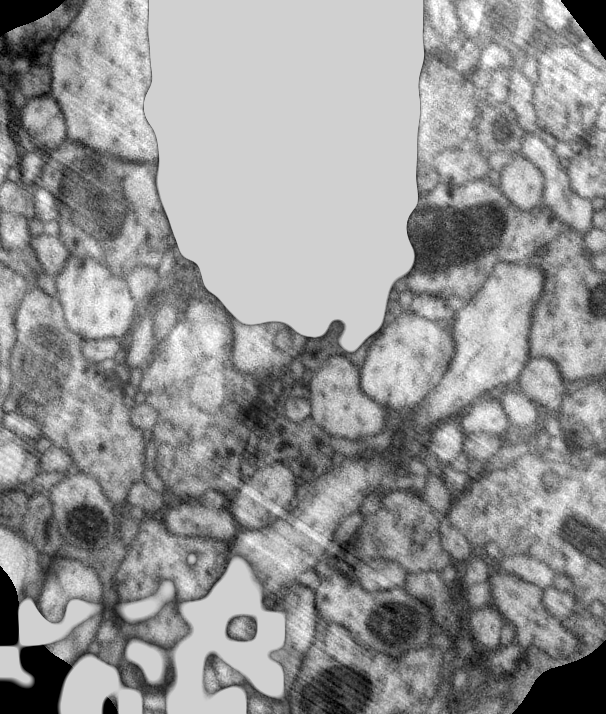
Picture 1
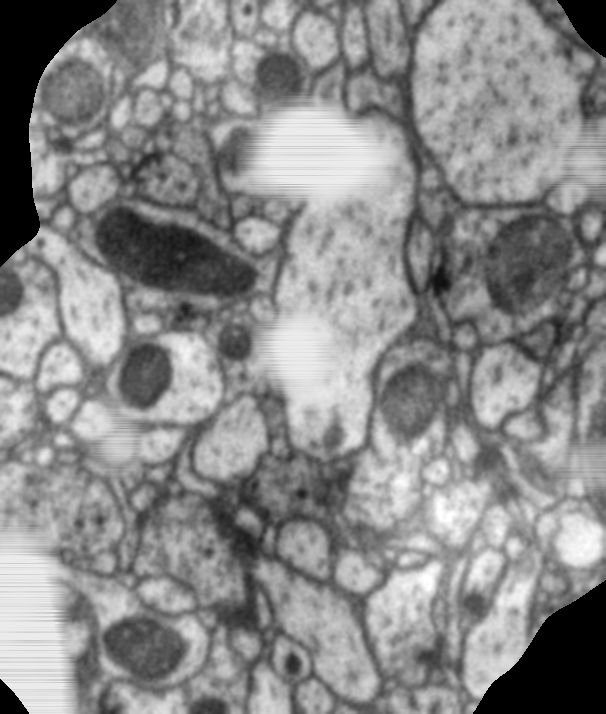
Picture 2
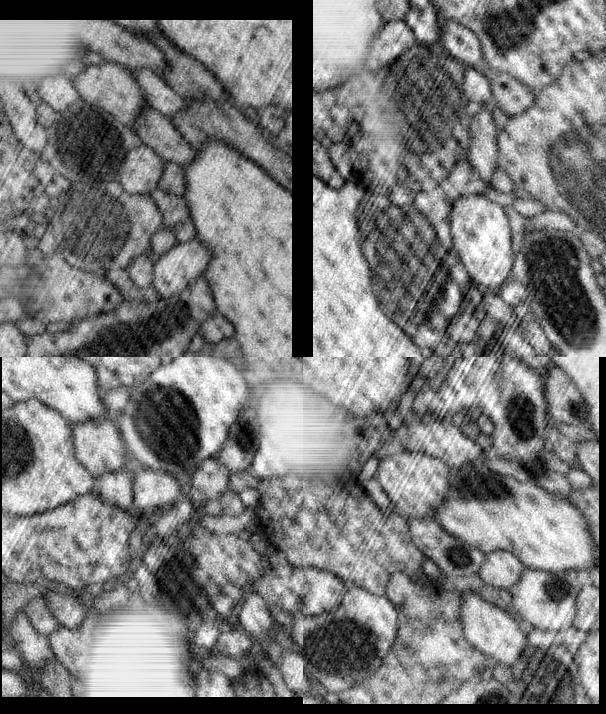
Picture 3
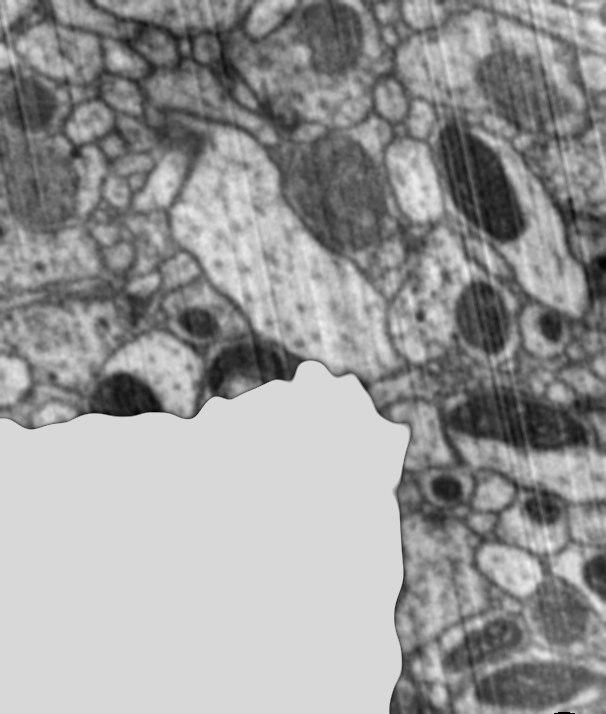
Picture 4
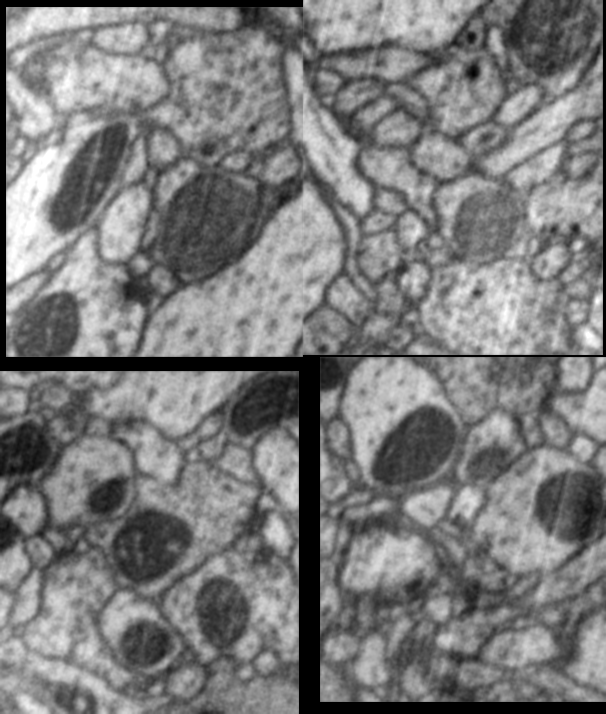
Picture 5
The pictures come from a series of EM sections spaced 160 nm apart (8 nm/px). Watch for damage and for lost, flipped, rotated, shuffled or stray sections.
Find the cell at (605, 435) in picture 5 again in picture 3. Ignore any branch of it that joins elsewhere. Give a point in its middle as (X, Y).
(70, 385)

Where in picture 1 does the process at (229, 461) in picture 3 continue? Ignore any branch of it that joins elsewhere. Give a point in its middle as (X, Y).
(446, 444)

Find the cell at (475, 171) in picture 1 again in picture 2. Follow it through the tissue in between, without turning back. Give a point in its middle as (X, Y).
(171, 181)

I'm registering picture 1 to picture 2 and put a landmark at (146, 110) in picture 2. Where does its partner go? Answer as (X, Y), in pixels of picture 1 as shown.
(491, 101)

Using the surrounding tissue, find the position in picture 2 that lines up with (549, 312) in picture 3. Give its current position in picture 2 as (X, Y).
(506, 504)

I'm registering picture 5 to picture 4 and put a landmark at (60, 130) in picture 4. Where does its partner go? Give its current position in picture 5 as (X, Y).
(475, 168)

